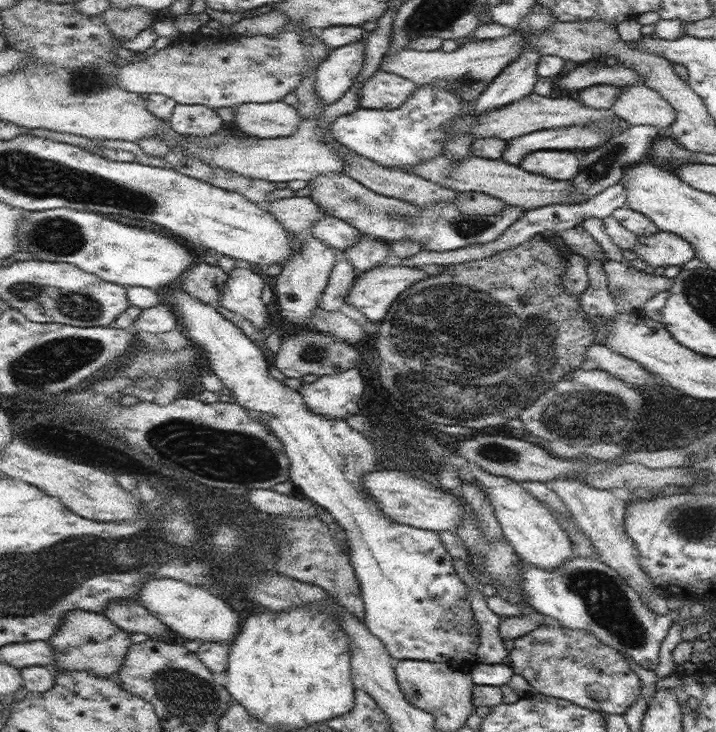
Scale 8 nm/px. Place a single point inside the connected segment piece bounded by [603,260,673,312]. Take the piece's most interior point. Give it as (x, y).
(630, 289)

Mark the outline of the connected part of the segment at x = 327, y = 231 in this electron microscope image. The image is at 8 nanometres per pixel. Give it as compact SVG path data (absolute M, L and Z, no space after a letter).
M325 216L319 222L315 222L315 226L309 230L307 236L323 240L325 244L329 244L331 248L335 248L341 254L343 250L349 250L351 246L355 246L363 234L357 232L357 228L353 228L353 224L345 224L345 220Z

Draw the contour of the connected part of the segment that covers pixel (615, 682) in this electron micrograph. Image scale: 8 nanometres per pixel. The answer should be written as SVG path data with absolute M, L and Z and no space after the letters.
M543 622L529 634L513 640L509 658L513 674L527 680L533 692L563 698L601 714L621 716L635 704L637 696L641 696L641 682L627 666L623 654L607 644L601 644L585 630L571 630L557 622Z

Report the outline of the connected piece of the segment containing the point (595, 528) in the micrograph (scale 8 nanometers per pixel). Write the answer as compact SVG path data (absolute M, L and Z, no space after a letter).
M559 478L553 480L551 490L561 498L561 502L567 506L567 510L571 512L573 520L577 522L577 526L583 530L583 536L589 540L589 544L597 550L599 558L603 564L607 564L609 568L613 568L641 598L647 600L647 606L659 614L659 616L667 616L671 610L667 608L667 598L661 598L655 592L655 584L649 580L649 576L643 572L643 568L639 566L639 550L635 548L635 544L631 542L631 538L623 532L623 512L627 510L625 504L615 498L609 490L599 490L593 486L587 486L583 482L579 482L579 478Z

